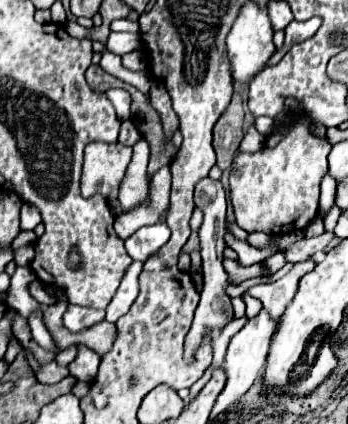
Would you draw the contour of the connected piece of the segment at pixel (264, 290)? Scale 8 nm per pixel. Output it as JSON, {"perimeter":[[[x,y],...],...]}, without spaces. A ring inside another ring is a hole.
{"perimeter":[[[324,252],[316,254],[314,260],[306,260],[296,264],[284,278],[276,280],[276,282],[268,282],[268,284],[256,284],[248,290],[250,296],[258,298],[264,304],[264,310],[270,314],[270,318],[278,318],[280,312],[284,312],[284,308],[290,304],[290,298],[296,294],[296,284],[298,280],[308,274],[310,270],[314,270],[314,264],[320,262],[324,258]]]}

